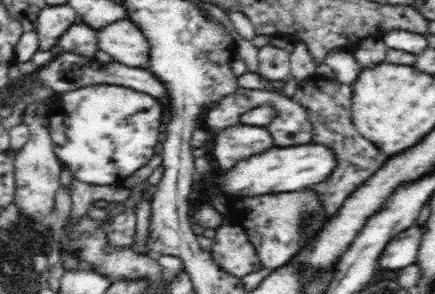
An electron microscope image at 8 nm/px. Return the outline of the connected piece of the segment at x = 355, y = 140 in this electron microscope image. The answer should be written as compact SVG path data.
M311 76L298 82L293 100L307 109L308 119L312 124L310 142L332 147L332 151L336 155L337 164L332 173L324 182L309 187L309 190L315 191L321 201L326 213L324 219L332 219L332 214L342 207L344 198L352 191L356 191L356 187L360 187L366 179L370 179L386 163L388 155L384 151L380 151L376 145L372 145L368 139L364 139L364 136L356 130L351 118L352 87L350 84L340 82L336 77Z

